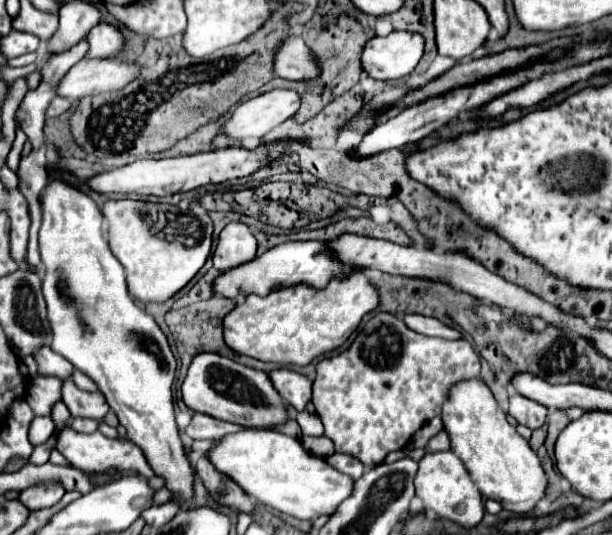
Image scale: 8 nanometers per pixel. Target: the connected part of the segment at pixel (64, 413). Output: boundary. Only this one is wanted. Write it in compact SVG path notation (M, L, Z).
M58 401L58 403L54 405L54 411L52 411L52 421L54 421L56 425L62 425L62 423L68 421L68 419L70 419L68 407L66 407L62 401Z

